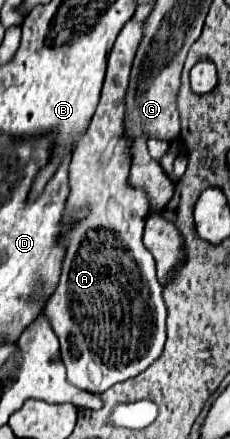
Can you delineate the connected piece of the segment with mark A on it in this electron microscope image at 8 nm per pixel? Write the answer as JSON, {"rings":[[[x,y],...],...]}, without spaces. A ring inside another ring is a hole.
{"rings":[[[129,21],[111,49],[97,111],[71,157],[71,193],[65,203],[67,211],[63,215],[63,223],[67,227],[65,257],[59,283],[47,297],[47,303],[41,311],[61,341],[61,357],[67,367],[69,383],[89,393],[103,393],[111,385],[135,377],[135,373],[141,373],[147,369],[147,365],[151,365],[151,361],[155,361],[155,357],[159,357],[167,339],[167,309],[161,297],[161,283],[171,279],[171,273],[183,259],[183,253],[179,253],[183,239],[179,237],[175,225],[163,221],[159,213],[151,213],[147,217],[149,203],[145,193],[127,185],[131,155],[123,137],[123,113],[131,61],[139,41],[141,23]],[[109,149],[111,157],[101,167],[99,159]],[[111,199],[123,207],[123,217],[129,225],[127,233],[123,235],[117,233],[107,219],[107,203]],[[81,209],[87,209],[89,213],[79,221],[75,219],[75,213]]]}

